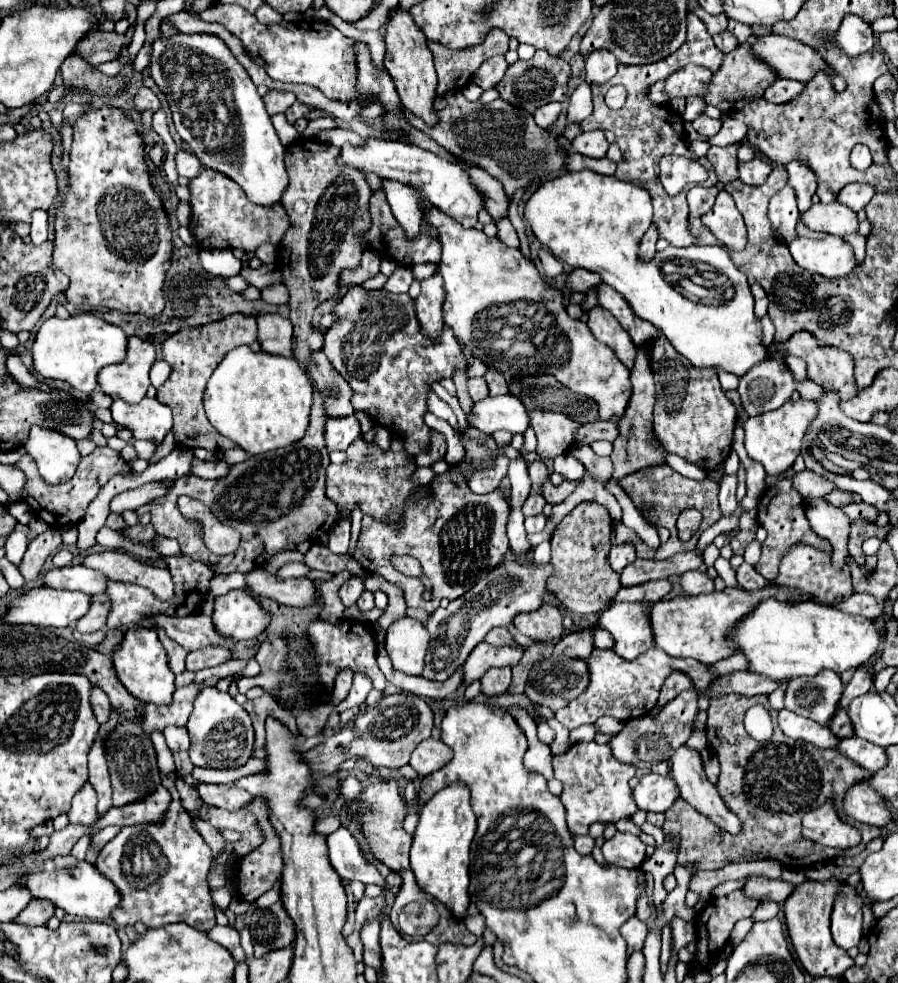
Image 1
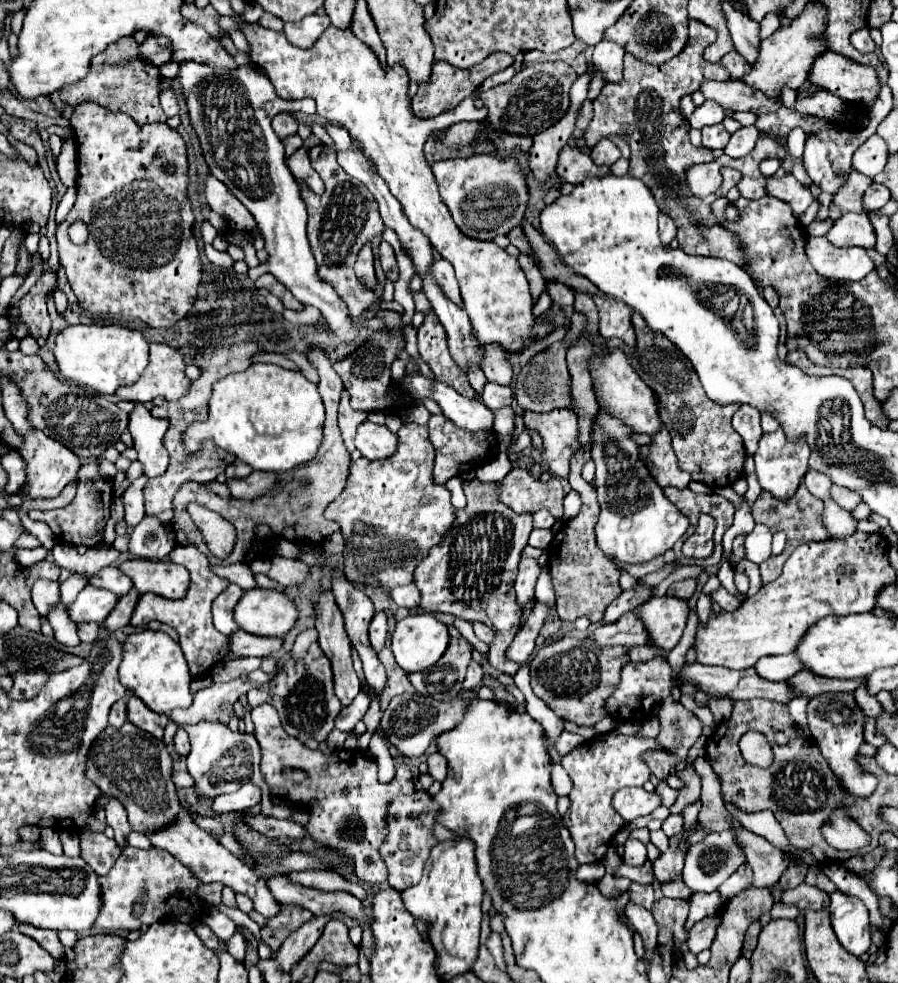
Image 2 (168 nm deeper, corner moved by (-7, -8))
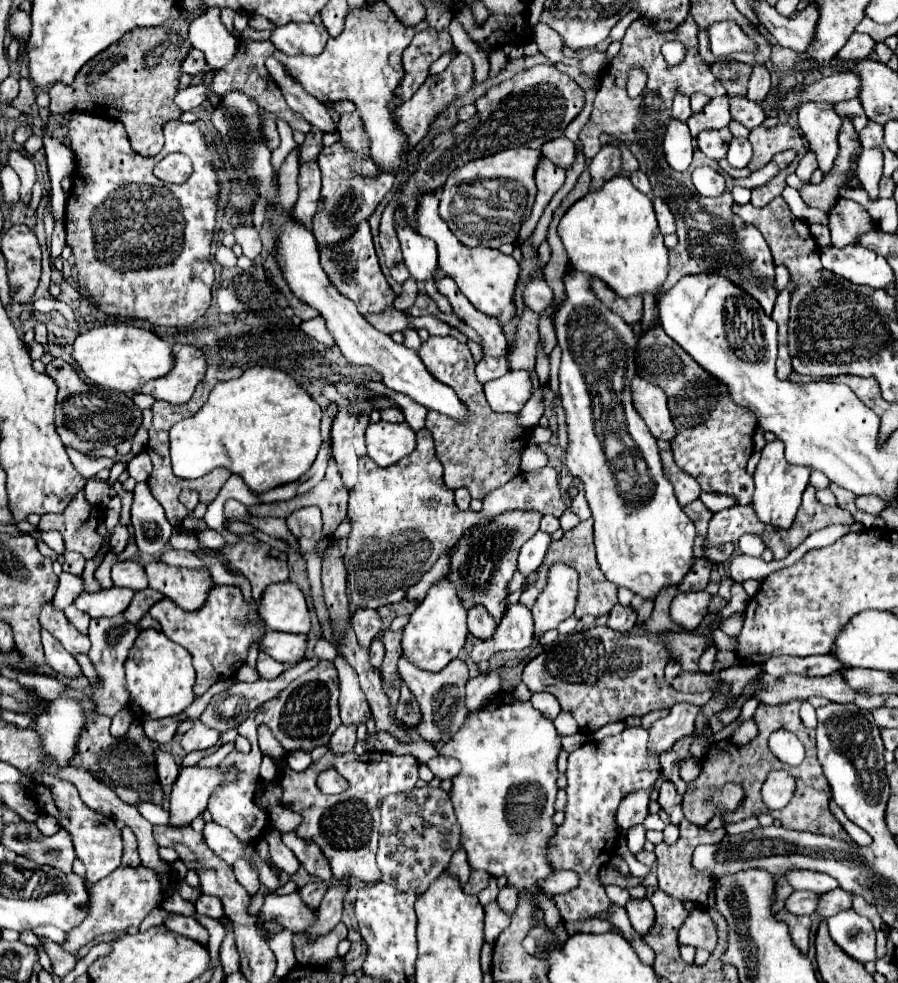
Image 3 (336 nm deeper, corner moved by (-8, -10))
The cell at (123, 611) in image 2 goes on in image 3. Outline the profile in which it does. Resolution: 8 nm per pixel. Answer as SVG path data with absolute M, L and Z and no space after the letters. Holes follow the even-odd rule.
M146 588L146 590L136 592L134 598L132 598L132 602L130 602L130 606L128 606L126 612L124 612L124 618L126 618L130 624L138 624L140 618L148 612L148 608L150 608L154 602L158 602L160 598L164 598L164 596L162 596L160 592L154 592L152 588Z

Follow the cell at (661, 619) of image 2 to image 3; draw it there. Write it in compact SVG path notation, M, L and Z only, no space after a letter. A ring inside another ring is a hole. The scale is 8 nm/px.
M680 592L670 604L670 618L676 626L692 632L706 616L706 606L710 602L708 592Z

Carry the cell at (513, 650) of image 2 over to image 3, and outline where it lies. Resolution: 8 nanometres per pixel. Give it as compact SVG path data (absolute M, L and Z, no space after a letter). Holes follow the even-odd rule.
M554 564L548 574L548 586L532 606L534 632L554 630L562 620L572 616L576 606L578 574L564 564Z

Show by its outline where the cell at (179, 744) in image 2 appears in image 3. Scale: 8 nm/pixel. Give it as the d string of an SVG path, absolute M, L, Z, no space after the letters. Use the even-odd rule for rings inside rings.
M200 720L194 722L194 728L188 730L186 734L178 736L178 742L182 746L182 750L186 752L194 752L194 750L204 750L216 744L216 740L220 738L220 734L208 726L204 726Z

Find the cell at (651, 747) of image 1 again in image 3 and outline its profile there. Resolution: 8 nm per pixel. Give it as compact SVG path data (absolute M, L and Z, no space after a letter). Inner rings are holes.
M664 780L662 782L658 802L670 814L670 822L672 824L680 824L684 820L684 814L682 814L682 798L684 796L676 792L676 786L670 780Z

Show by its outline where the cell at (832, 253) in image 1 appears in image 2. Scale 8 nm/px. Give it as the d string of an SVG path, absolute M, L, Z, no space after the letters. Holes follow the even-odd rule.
M809 238L805 252L815 270L825 278L861 280L875 270L873 260L863 248L839 248L827 242L827 238Z

